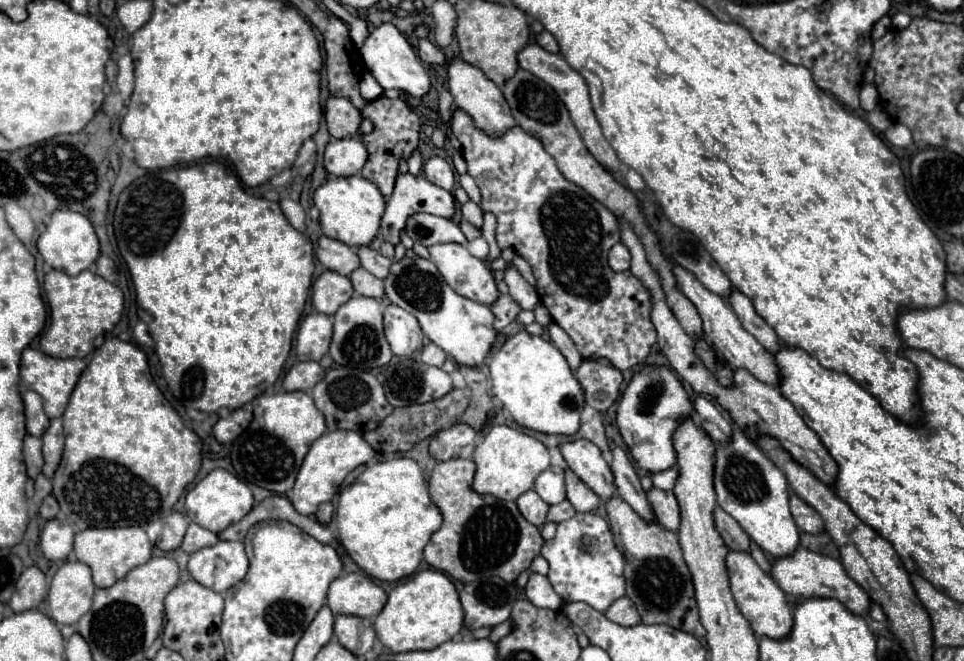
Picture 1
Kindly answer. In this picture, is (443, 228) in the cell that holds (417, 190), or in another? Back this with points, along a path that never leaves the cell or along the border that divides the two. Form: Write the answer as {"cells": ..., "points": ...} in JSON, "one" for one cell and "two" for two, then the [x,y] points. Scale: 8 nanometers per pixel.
{"cells":"two","points":[[405,230],[406,218],[409,218],[410,214],[423,212],[432,213],[433,215],[438,215],[439,217],[451,218]]}

